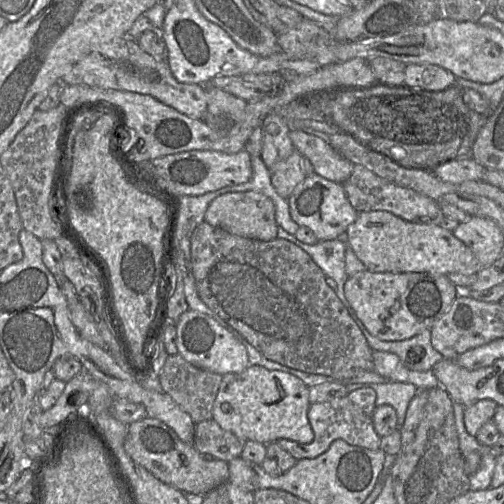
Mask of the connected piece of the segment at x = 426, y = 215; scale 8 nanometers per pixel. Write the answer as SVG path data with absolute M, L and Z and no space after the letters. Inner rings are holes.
M354 165L352 174L343 183L343 187L349 202L357 212L387 211L408 222L432 225L439 225L444 218L439 201L389 182L362 165Z

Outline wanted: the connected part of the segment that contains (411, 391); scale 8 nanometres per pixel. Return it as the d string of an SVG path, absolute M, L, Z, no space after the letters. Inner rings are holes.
M387 381L385 383L356 383L345 386L347 393L361 388L371 388L376 393L376 406L390 405L397 414L399 429L403 425L410 401L418 388L410 383Z

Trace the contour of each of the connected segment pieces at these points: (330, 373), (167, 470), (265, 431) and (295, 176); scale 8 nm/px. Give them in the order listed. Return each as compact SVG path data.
M203 221L191 237L191 263L201 301L266 359L336 381L346 381L360 373L374 371L373 350L363 333L336 292L326 283L324 272L296 244L281 238L261 241L240 237Z
M144 417L128 425L124 450L137 464L152 473L157 479L182 492L206 495L220 485L229 482L227 462L203 456L193 444L180 440L169 426L156 418Z
M249 365L241 373L222 376L213 404L212 419L223 430L245 441L267 445L279 439L287 439L309 444L314 439L314 432L307 417L309 407L309 387L299 378L286 372Z
M294 150L285 161L274 165L270 173L271 183L276 192L288 199L295 187L306 177L301 166L301 154Z

